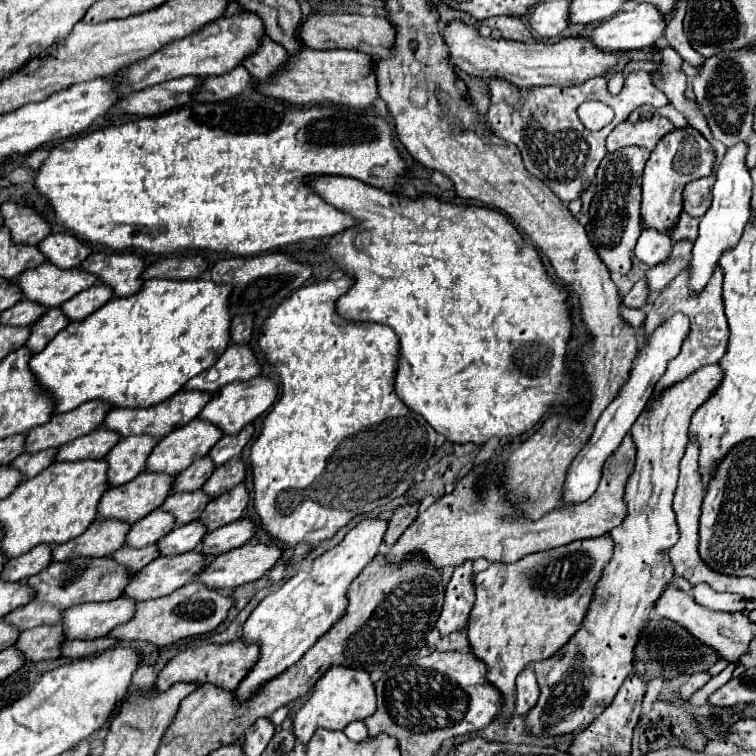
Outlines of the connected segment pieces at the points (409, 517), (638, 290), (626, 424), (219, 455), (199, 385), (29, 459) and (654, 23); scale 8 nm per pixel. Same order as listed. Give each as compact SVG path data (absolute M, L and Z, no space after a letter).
M408 503L394 509L394 515L390 517L390 523L388 523L388 531L384 535L386 545L394 545L400 539L400 535L412 525L412 521L418 515L418 507L420 503Z
M640 279L638 283L634 283L634 287L622 297L622 307L632 307L632 309L642 309L648 301L648 287L646 281Z
M678 313L672 319L668 319L668 323L662 323L654 331L654 335L648 341L642 343L638 359L636 359L636 363L634 363L634 367L630 371L630 379L620 389L618 397L600 415L590 441L578 453L578 457L574 459L574 463L568 469L568 477L566 477L566 483L564 483L564 503L580 503L580 501L588 499L596 491L598 481L600 481L600 471L602 471L602 465L604 465L606 457L616 451L616 447L622 443L624 435L630 431L630 427L634 425L638 415L644 411L644 407L646 407L646 403L648 403L648 399L650 399L650 395L654 391L656 381L666 373L668 361L674 359L674 355L678 355L678 351L682 347L682 341L686 339L688 325L690 325L688 319Z
M248 425L248 427L244 427L238 435L224 435L224 437L210 449L208 457L214 461L216 467L224 465L228 459L238 457L238 455L242 453L242 449L244 449L244 445L250 441L252 433L254 433L254 427Z
M206 371L200 373L200 375L196 375L196 377L192 377L182 389L184 389L184 391L210 391L210 393L218 391L218 389L212 389L212 385L208 383L208 379L206 379Z
M56 449L38 451L38 453L22 453L8 465L14 467L16 471L20 471L24 479L32 479L34 475L44 471L54 461L54 455L56 455Z
M638 3L632 11L622 11L588 33L596 47L604 51L626 51L652 47L666 31L666 17L652 3Z

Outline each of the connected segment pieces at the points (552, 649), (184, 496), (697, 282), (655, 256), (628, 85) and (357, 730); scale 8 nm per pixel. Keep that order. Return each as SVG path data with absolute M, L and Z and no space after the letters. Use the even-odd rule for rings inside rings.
M606 533L602 537L580 539L558 549L532 553L516 563L492 563L486 571L476 575L474 579L476 603L470 613L472 617L468 625L468 639L472 653L488 665L488 681L492 681L492 685L496 685L504 697L504 707L502 707L504 719L508 719L514 709L516 675L528 663L552 657L582 627L594 597L596 583L600 581L604 567L612 559L612 551L614 551L614 541L610 533Z
M200 489L194 493L172 493L160 509L170 513L176 521L176 525L186 525L190 521L196 521L198 515L202 513L202 507L210 501L208 495L204 495Z
M736 143L726 149L726 155L720 163L720 167L714 171L716 183L712 187L712 203L708 211L700 219L700 233L692 247L692 261L690 261L690 293L696 295L710 279L718 259L722 257L722 251L734 247L738 243L742 229L746 221L750 219L750 197L752 197L752 177L750 169L746 165L746 143Z
M644 229L642 235L638 237L638 243L636 243L636 249L634 249L634 255L646 263L648 267L664 261L668 257L672 249L672 241L670 241L670 235L666 233L660 233L660 231L654 231L654 229Z
M636 71L636 73L630 73L626 77L626 83L624 83L624 89L614 97L608 93L606 89L606 77L594 77L582 85L574 85L574 87L530 87L530 89L524 89L524 87L518 87L506 79L498 79L498 77L490 77L490 109L488 109L488 129L492 135L508 141L508 143L514 143L520 151L522 151L522 159L524 159L524 167L534 175L538 177L542 183L546 183L546 187L550 187L550 191L560 197L564 203L570 203L574 199L580 199L580 195L594 183L594 177L596 177L596 169L602 161L602 157L606 155L606 137L608 133L622 121L628 119L628 115L642 107L642 105L652 105L652 107L664 107L666 105L666 97L650 83L650 75L646 71ZM584 101L602 101L606 105L610 105L614 109L614 121L608 123L604 127L604 131L588 131L578 115L576 115L576 109L580 103Z
M355 721L344 730L346 736L359 743L368 737L368 730L363 721Z

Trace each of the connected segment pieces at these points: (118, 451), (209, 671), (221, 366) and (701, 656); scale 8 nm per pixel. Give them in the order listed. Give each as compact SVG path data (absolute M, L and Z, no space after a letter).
M150 435L122 437L112 447L112 451L104 457L104 461L108 465L108 473L106 473L108 485L110 487L124 485L130 479L134 479L140 471L144 471L146 457L154 449L154 443L158 443L158 439L154 439Z
M232 641L226 645L198 645L170 659L168 665L160 671L154 687L158 693L162 693L178 681L190 681L194 685L214 683L216 687L222 687L224 691L234 691L256 659L258 659L258 645L244 645L242 641Z
M230 345L216 361L214 369L218 371L218 389L234 381L244 383L260 375L260 365L248 345Z
M660 619L660 627L652 627L648 623L648 625L644 625L644 629L640 633L640 639L634 649L634 673L638 673L638 677L642 677L644 681L656 679L658 673L662 673L666 679L670 679L670 677L676 677L682 673L692 675L692 673L708 671L708 667L712 667L718 659L720 657L714 651L714 647L704 645L698 639L694 639L694 635L690 635L678 623L674 623L670 619Z

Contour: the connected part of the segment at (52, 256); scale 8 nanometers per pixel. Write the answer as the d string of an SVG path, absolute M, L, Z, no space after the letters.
M68 233L48 235L38 245L38 249L46 257L46 261L60 269L74 269L90 255L90 247L86 247L80 239L74 239L74 235Z

